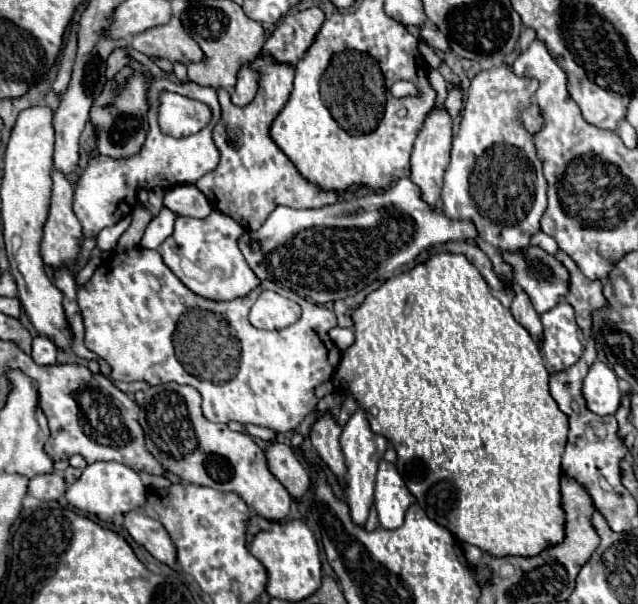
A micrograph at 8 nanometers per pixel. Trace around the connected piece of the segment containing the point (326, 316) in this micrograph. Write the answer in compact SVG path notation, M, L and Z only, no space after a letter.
M137 246L131 252L111 254L107 260L103 260L101 268L95 270L93 278L77 292L77 304L85 322L85 346L111 366L111 382L145 380L149 384L189 384L203 396L203 416L209 422L225 424L235 420L285 434L295 430L299 422L317 408L319 398L315 388L331 380L341 360L341 352L337 352L337 346L333 340L329 340L327 334L333 326L337 326L337 318L331 310L311 304L299 298L295 292L283 290L281 286L273 284L271 288L287 298L293 298L301 306L303 314L301 320L289 328L277 332L261 332L247 320L249 308L263 292L261 286L243 298L235 298L231 302L213 302L193 294L165 266L157 250L145 250Z

